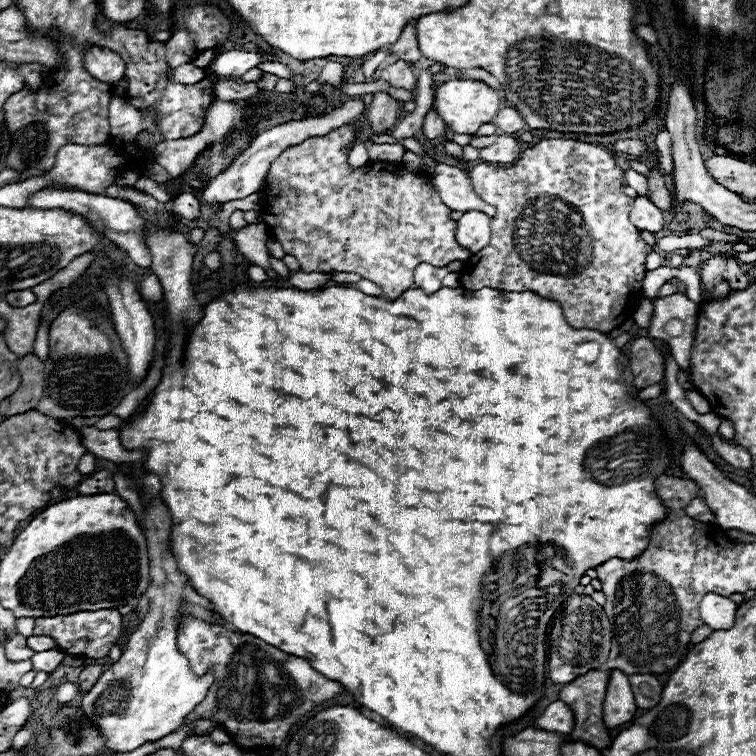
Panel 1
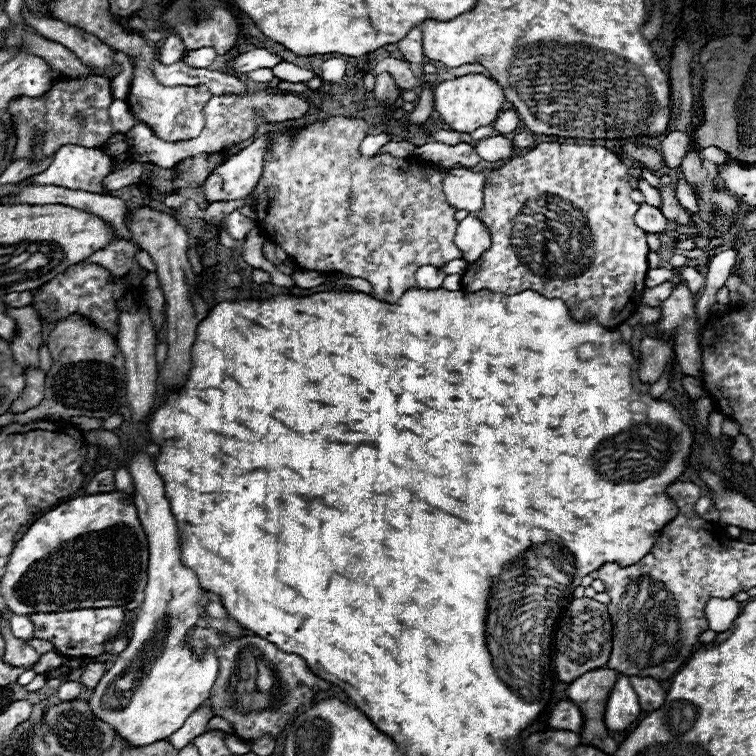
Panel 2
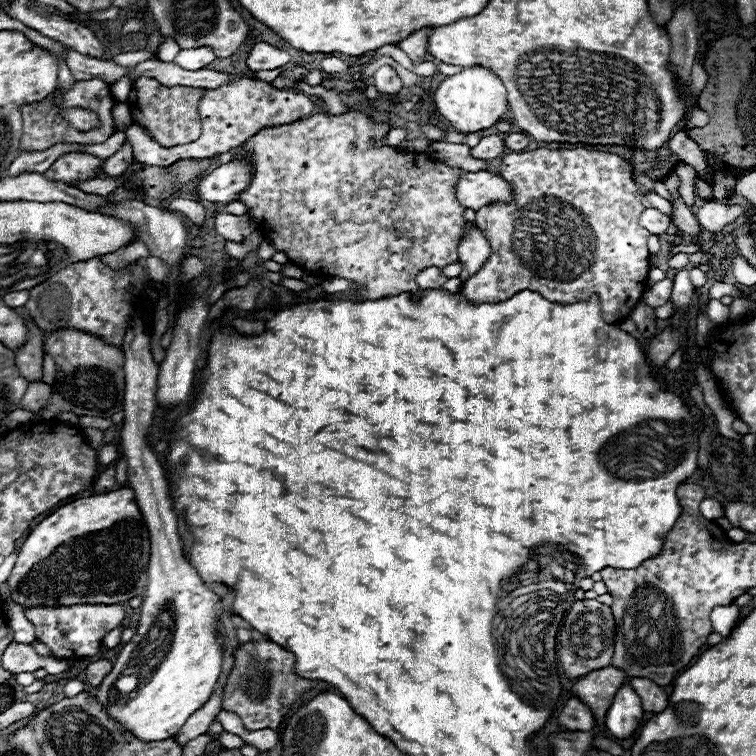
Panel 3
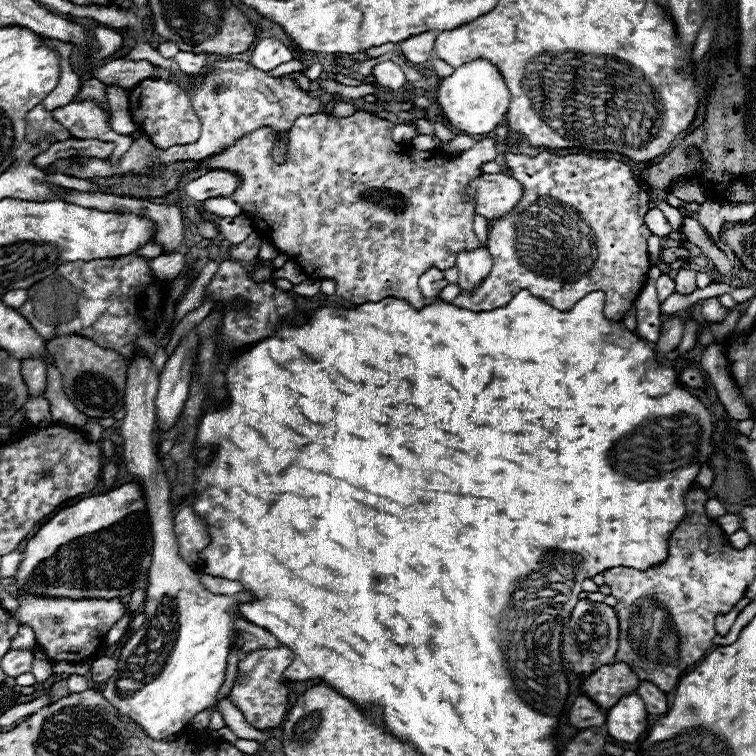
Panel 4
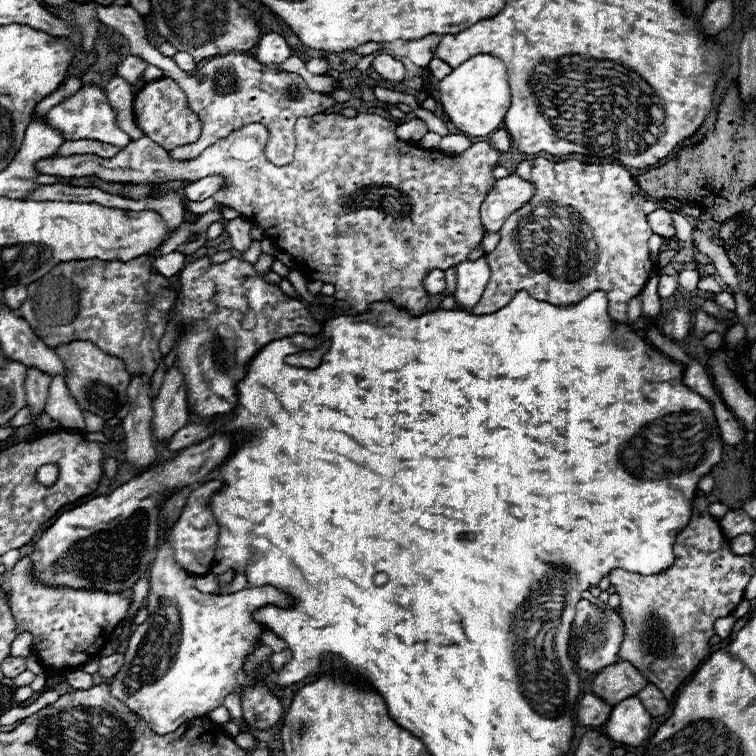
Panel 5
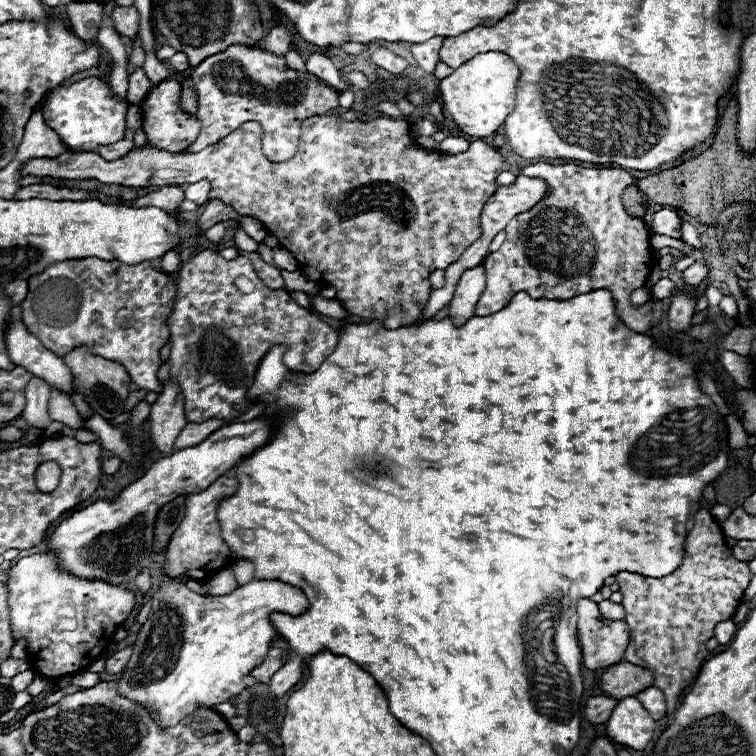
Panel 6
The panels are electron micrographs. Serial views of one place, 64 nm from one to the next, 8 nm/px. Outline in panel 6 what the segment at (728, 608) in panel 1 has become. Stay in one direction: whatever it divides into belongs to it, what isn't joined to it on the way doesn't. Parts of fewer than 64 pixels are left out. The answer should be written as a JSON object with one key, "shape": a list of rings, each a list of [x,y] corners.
{"shape":[[[724,620],[716,624],[716,638],[720,644],[728,644],[734,638],[736,632],[736,624],[732,620]]]}

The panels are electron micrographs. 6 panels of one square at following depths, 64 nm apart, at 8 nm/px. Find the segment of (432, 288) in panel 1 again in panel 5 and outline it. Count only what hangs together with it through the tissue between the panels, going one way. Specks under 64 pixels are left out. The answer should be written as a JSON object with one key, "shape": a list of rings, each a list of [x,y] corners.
{"shape":[[[430,270],[422,282],[424,290],[428,296],[436,296],[442,294],[446,290],[446,280],[444,280],[444,272],[442,270]]]}

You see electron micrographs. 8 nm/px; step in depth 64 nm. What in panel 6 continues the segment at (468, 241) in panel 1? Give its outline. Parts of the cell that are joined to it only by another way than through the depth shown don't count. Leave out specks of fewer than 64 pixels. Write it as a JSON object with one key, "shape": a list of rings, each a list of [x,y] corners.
{"shape":[[[482,264],[462,272],[456,284],[454,298],[450,300],[450,316],[454,318],[456,326],[464,324],[464,320],[474,316],[474,308],[484,292],[484,286],[486,286],[486,270]]]}

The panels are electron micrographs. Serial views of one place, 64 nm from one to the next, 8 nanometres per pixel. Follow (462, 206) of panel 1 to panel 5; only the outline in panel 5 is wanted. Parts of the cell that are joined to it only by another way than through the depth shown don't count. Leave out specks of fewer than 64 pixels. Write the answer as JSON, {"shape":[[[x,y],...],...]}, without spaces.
{"shape":[[[510,174],[506,178],[496,178],[494,186],[486,194],[482,206],[480,206],[480,218],[486,230],[498,232],[498,228],[504,224],[504,220],[516,212],[528,198],[532,198],[534,186],[530,182],[524,182],[520,176]]]}

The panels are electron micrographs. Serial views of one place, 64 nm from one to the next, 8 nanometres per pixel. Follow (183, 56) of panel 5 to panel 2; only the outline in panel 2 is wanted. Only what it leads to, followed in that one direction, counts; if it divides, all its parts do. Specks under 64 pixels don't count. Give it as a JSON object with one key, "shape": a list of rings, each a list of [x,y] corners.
{"shape":[[[198,48],[198,50],[188,50],[188,54],[184,56],[184,64],[192,68],[208,68],[214,58],[216,58],[214,48]]]}

